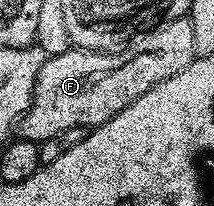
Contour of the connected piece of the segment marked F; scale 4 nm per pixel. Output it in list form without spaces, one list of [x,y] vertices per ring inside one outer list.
[[[184,17],[159,21],[140,31],[126,47],[122,48],[121,54],[110,51],[96,53],[72,49],[60,55],[44,58],[41,69],[37,73],[35,92],[29,109],[17,124],[18,138],[41,144],[49,138],[59,138],[63,131],[73,129],[74,126],[97,128],[117,113],[121,113],[121,109],[133,105],[133,101],[137,101],[141,93],[149,93],[149,89],[173,77],[173,73],[181,73],[181,69],[185,69],[185,65],[189,65],[196,57],[193,45],[193,25],[190,18]]]

